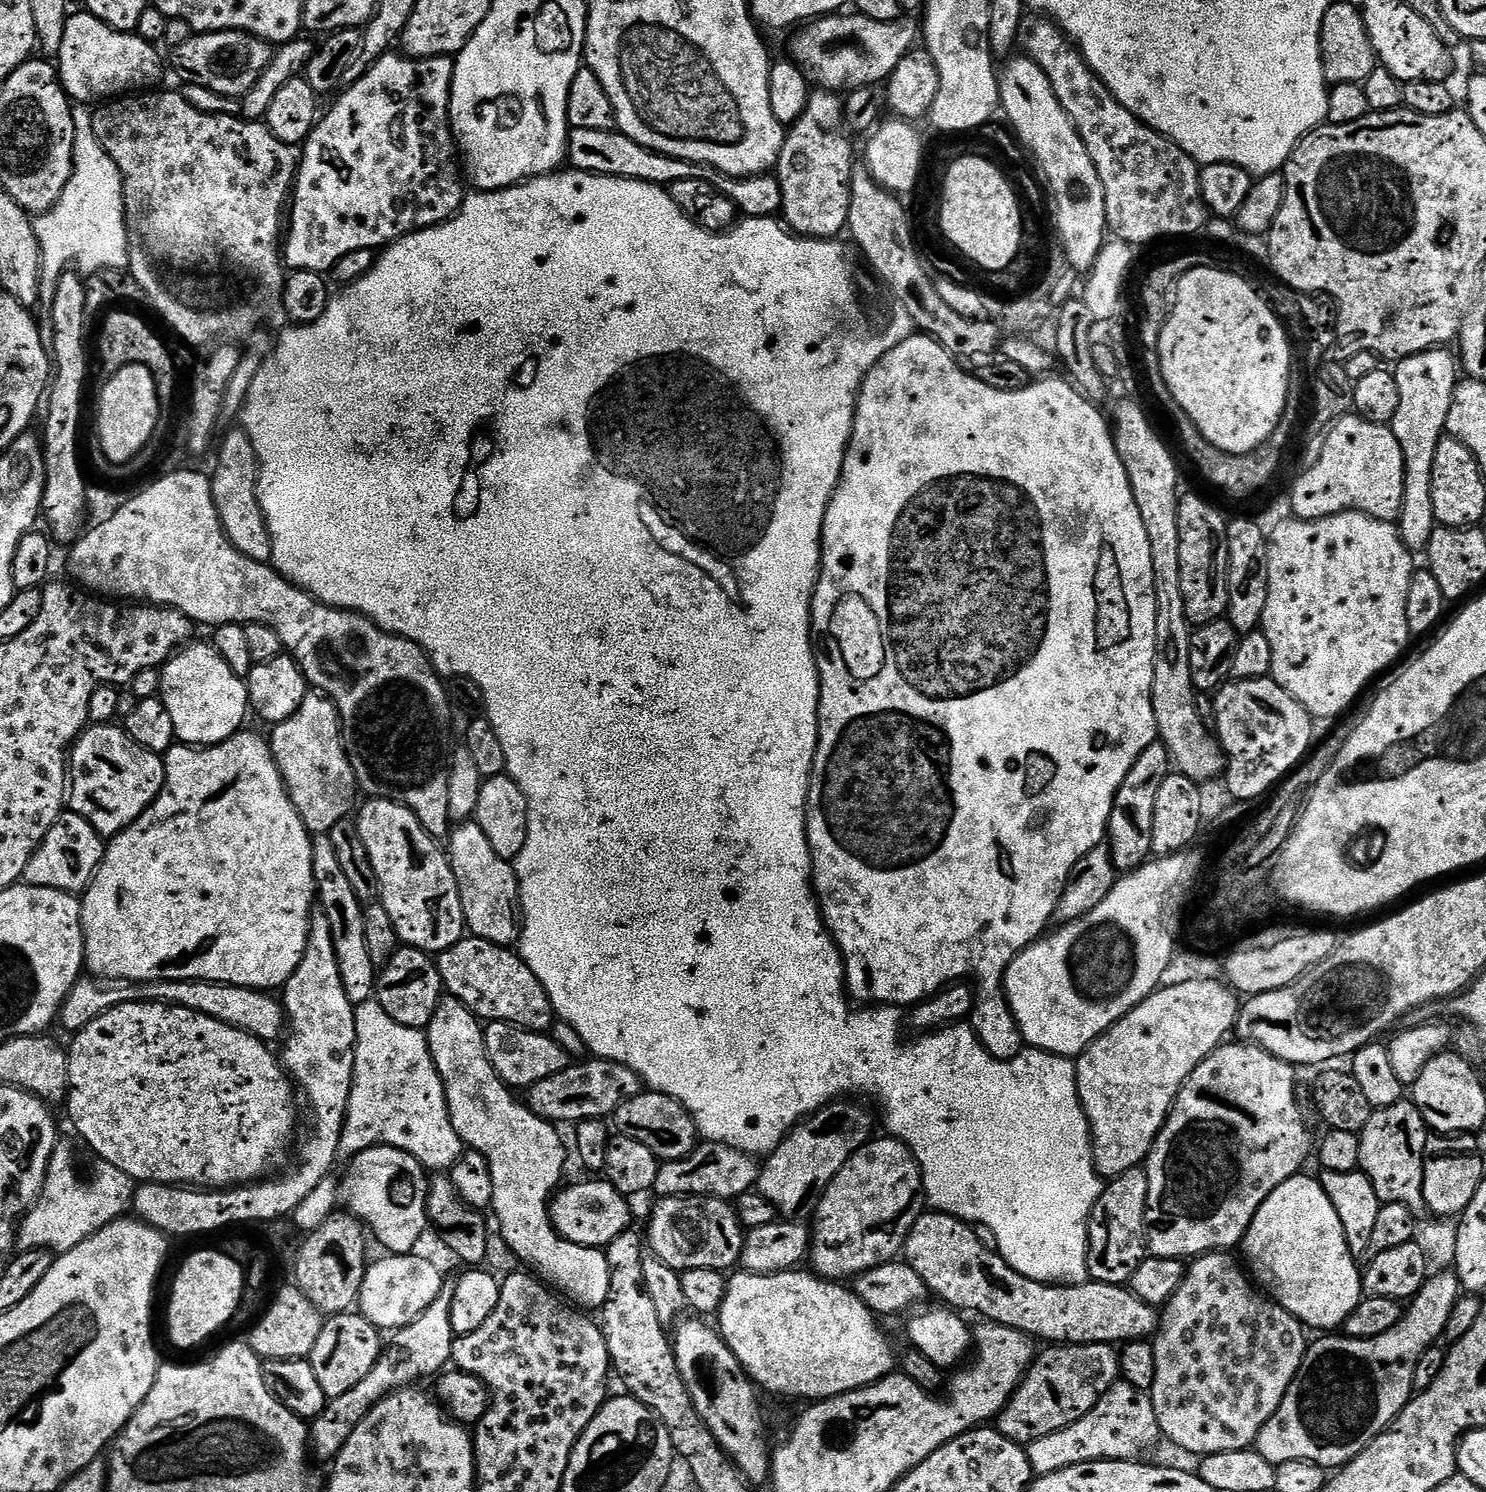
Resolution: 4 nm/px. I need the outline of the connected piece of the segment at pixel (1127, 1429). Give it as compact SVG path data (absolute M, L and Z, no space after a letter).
M1117 1382L1110 1386L1110 1390L1106 1390L1106 1394L1098 1402L1098 1406L1094 1406L1094 1410L1090 1410L1090 1414L1078 1418L1078 1422L1074 1422L1054 1434L1046 1434L1046 1438L1038 1438L1033 1444L1027 1445L1026 1451L1033 1473L1036 1476L1045 1476L1046 1474L1054 1474L1063 1468L1078 1466L1095 1460L1139 1461L1143 1457L1140 1455L1147 1448L1154 1447L1156 1439L1159 1441L1161 1436L1151 1395L1142 1390L1134 1390L1134 1386L1129 1384Z

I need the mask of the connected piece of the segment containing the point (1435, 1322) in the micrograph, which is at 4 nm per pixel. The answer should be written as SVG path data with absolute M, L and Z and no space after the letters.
M1455 1271L1440 1272L1429 1275L1422 1290L1413 1296L1401 1315L1400 1321L1386 1334L1378 1334L1378 1338L1365 1340L1349 1340L1343 1334L1324 1334L1321 1340L1307 1345L1304 1361L1290 1386L1286 1390L1286 1398L1282 1398L1282 1406L1262 1426L1254 1448L1271 1464L1285 1464L1295 1460L1309 1460L1320 1464L1326 1470L1339 1470L1349 1464L1355 1456L1362 1454L1378 1434L1382 1434L1395 1422L1400 1411L1408 1405L1414 1395L1414 1366L1418 1358L1443 1337L1446 1322L1450 1322L1450 1310L1454 1310L1454 1302L1462 1295L1460 1279Z

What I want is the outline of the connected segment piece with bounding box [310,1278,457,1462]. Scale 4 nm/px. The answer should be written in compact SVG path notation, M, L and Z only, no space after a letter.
M445 1279L442 1290L438 1290L438 1298L414 1318L404 1328L397 1328L391 1333L392 1352L381 1351L380 1361L358 1382L358 1386L353 1386L351 1390L346 1390L346 1394L338 1394L338 1398L329 1400L327 1406L310 1422L310 1448L320 1460L335 1461L337 1454L346 1446L352 1430L378 1406L387 1396L394 1392L402 1391L404 1388L411 1388L419 1385L419 1380L424 1380L427 1376L436 1378L449 1367L452 1359L452 1347L456 1341L456 1331L454 1326L450 1326L450 1306L454 1303L454 1290L456 1280Z

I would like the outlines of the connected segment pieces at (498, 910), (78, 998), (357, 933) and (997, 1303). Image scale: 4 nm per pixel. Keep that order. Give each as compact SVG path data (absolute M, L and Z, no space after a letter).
M460 822L451 829L446 840L446 855L458 882L465 929L491 944L515 945L520 939L521 926L518 919L520 883L515 867L494 851L490 838L482 834L482 826L474 822Z
M81 978L64 999L58 1017L59 1027L64 1027L69 1034L80 1032L90 1022L94 1022L102 1014L120 1004L133 1002L151 1002L153 1004L170 1004L173 1008L194 1010L198 1014L206 1014L218 1022L226 1022L226 1026L234 1026L254 1038L272 1046L285 1035L286 1017L284 1005L275 995L258 988L243 988L233 984L215 984L205 980L154 980L150 984L121 983L109 986L96 978Z
M320 834L313 839L312 878L319 911L326 914L334 938L334 954L338 954L338 970L342 974L342 986L346 986L346 998L350 998L353 1006L371 1000L376 995L378 969L374 962L370 962L370 954L366 950L365 905L354 894L346 874L342 874L331 835Z
M935 1210L927 1211L928 1212L922 1214L919 1213L919 1215L916 1216L914 1226L908 1232L908 1237L904 1239L902 1260L903 1263L911 1266L914 1270L914 1274L918 1274L918 1278L920 1278L926 1285L929 1293L931 1293L933 1297L937 1296L937 1298L940 1299L937 1301L943 1302L947 1307L953 1310L959 1310L964 1314L973 1312L976 1316L984 1316L980 1318L993 1324L1001 1324L1007 1328L1013 1328L1019 1332L1025 1332L1026 1335L1035 1338L1037 1341L1048 1340L1044 1342L1047 1342L1052 1346L1063 1346L1065 1344L1111 1344L1113 1346L1123 1346L1127 1344L1129 1340L1148 1340L1149 1337L1155 1333L1158 1327L1157 1309L1151 1308L1146 1302L1142 1302L1127 1287L1119 1284L1098 1284L1095 1282L1089 1282L1086 1284L1061 1284L1057 1286L1055 1284L1043 1284L1037 1280L1031 1280L1022 1274L1018 1274L1018 1270L1011 1268L1008 1263L1002 1259L1000 1253L993 1250L989 1245L988 1249L987 1246L976 1237L977 1229L973 1227L973 1225L963 1220L959 1220L956 1216L948 1216L944 1212L937 1212Z

